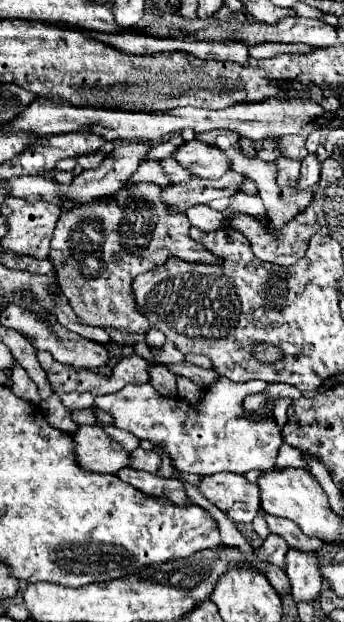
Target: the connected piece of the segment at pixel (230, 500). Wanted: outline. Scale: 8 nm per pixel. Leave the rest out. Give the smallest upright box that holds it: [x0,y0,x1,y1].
[196,472,260,524]

